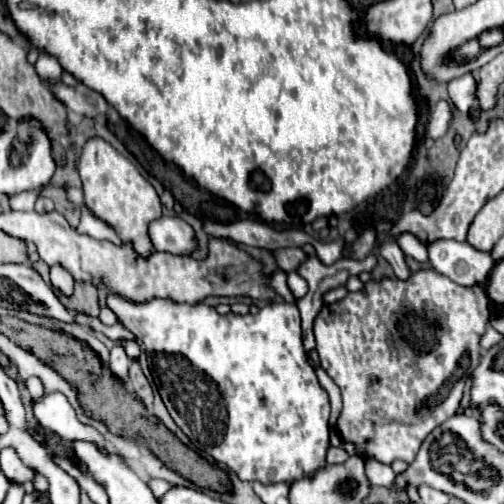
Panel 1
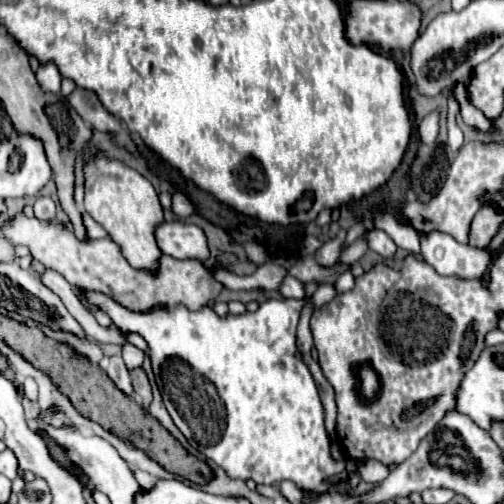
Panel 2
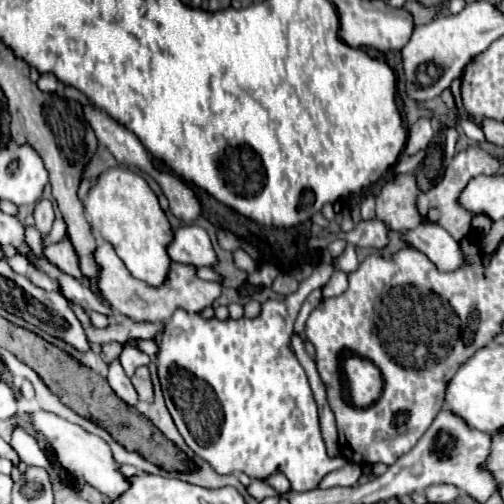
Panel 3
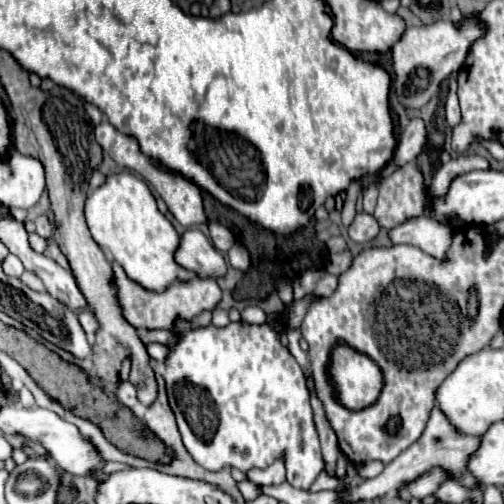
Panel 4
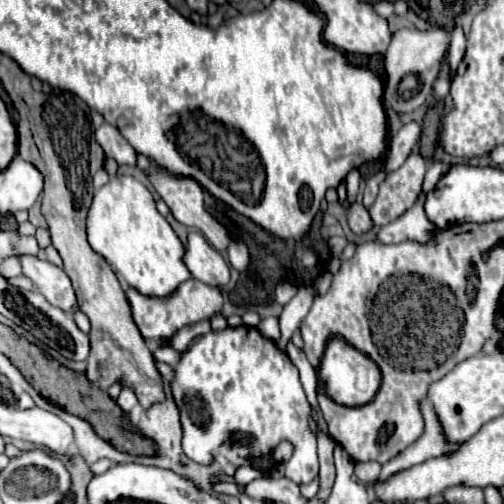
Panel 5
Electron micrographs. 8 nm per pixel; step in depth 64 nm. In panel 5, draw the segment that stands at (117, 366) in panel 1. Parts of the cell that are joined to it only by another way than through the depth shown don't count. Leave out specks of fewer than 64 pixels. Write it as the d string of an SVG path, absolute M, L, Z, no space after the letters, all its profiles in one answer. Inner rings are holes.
M124 386L124 388L122 388L122 392L120 392L120 396L118 396L118 400L116 400L116 402L120 404L120 408L122 408L124 412L130 412L130 410L132 410L132 406L136 406L136 404L138 404L136 394L134 394L128 386Z

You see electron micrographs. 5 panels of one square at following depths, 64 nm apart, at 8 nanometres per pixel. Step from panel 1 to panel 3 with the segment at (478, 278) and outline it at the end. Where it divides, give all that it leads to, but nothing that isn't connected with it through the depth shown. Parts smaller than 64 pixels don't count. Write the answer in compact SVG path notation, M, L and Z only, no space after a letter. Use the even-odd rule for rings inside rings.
M420 222L414 230L406 230L402 240L420 250L440 272L454 272L468 260L460 244L438 224Z

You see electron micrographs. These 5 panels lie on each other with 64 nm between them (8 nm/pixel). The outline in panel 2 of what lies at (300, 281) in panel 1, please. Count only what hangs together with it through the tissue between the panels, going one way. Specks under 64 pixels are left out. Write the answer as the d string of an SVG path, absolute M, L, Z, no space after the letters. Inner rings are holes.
M288 274L284 278L284 284L282 284L280 292L282 292L284 298L300 298L300 296L304 296L304 284Z

